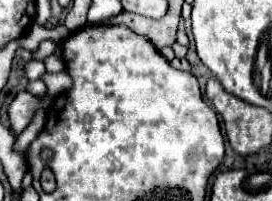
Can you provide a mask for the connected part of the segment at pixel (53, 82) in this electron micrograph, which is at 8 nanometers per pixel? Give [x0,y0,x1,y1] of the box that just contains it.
[41,70,73,96]

